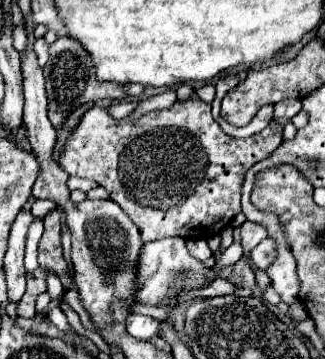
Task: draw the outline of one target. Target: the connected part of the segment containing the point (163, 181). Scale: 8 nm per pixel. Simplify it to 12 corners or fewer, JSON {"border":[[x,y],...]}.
{"border":[[189,100],[89,108],[59,164],[145,242],[209,238],[283,126],[225,134]]}

